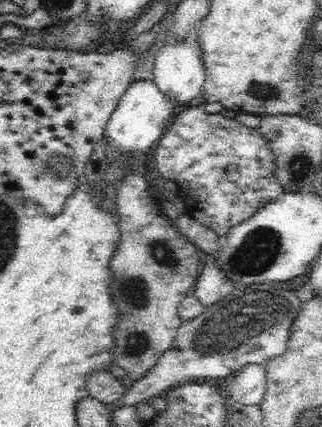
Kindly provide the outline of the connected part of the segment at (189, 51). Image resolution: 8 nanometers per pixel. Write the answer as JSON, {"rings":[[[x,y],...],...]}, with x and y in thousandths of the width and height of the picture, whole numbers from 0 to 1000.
{"rings":[[[525,80],[516,101],[484,131],[475,173],[475,192],[491,201],[491,208],[516,218],[516,225],[537,230],[547,246],[556,239],[559,244],[584,244],[612,225],[630,222],[640,159],[634,159],[627,122],[621,122],[615,98],[602,98],[596,89],[547,94],[534,80]]]}

